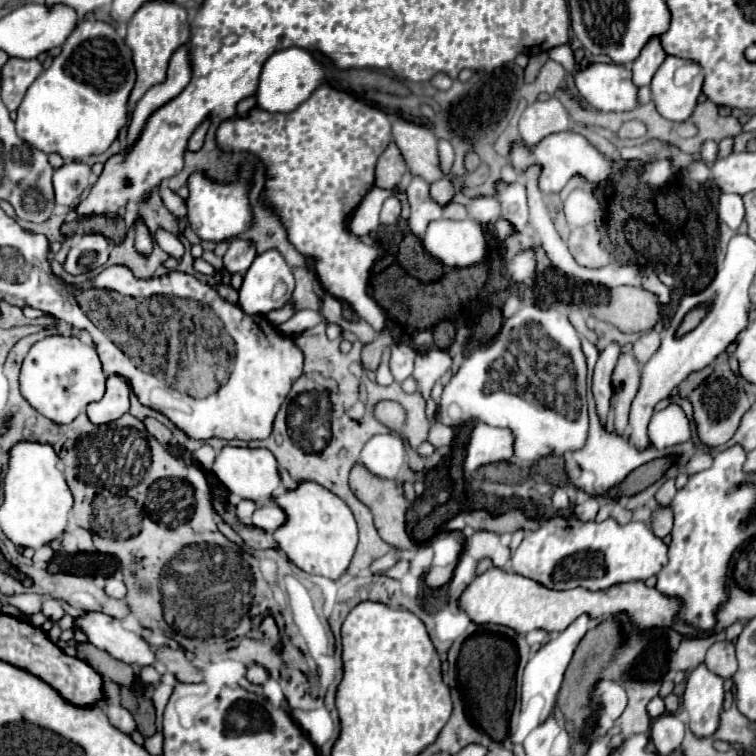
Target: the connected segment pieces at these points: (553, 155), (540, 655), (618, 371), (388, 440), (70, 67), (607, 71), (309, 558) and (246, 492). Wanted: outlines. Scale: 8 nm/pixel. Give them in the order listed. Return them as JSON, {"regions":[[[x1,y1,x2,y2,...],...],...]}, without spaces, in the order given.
{"regions":[[[575,132,549,134,543,140,539,140,533,148,525,146,521,140,517,140,511,144,509,160,511,160,511,166,519,172,537,164,541,168,539,188,541,188,541,192,547,192,547,194,561,192,573,174,583,174,589,182,601,182,601,180,607,180,607,176,613,172,613,162,609,158,605,158,603,154,599,154,581,134,575,134]],[[585,614,579,616,567,630,553,634,551,640,529,658,525,672,523,672,523,688,521,688,521,712,523,712,521,722,525,726,535,728,535,726,543,724,549,718,551,710,555,710,555,700,557,700,557,692,563,682,563,674,565,674,581,638,589,630,589,624,591,624,589,616,585,616]],[[621,354,611,376,611,382,613,382,611,408,613,408,613,426,617,432,625,430,629,406,639,388,639,378,641,378,641,372,639,372,637,360,631,354]],[[397,434,373,436,361,450,359,462,375,476,393,480,405,462,405,442]],[[89,18,71,32,63,44,61,54,55,56,53,64,29,86,17,110,17,136,29,142,33,148,43,150,45,154,57,152,65,160,83,160,87,156,103,154,115,142,119,130,127,124,127,100,133,84,135,68,129,46,123,38,117,36,113,26]],[[591,64,575,72,581,96,601,112,625,112,637,106,637,86,623,64]],[[299,482,297,490,285,492,275,500,289,514,285,526,275,532,275,538,289,560,307,574,325,576,329,580,341,578,357,546,357,524,349,506,315,482]],[[225,446,213,464,213,474,219,478,219,482,233,494,245,498,245,500,253,500,259,502,263,498,271,498,279,484,281,484,281,476,279,476,279,468,277,468,277,460,275,456,267,450,267,448,233,448,233,446]]]}

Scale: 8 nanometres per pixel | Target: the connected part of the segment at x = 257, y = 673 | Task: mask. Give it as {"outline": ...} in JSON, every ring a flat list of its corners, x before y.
{"outline":[[251,664,251,666,247,668,246,677,247,680,253,684,265,684,267,678,269,678,269,674,267,674,267,670,265,670,263,666,259,666,259,664]]}

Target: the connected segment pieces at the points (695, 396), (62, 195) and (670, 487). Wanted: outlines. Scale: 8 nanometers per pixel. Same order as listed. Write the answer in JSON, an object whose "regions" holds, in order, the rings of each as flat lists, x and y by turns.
{"regions":[[[729,364,713,366,713,372,687,396,687,400,693,404,693,418,697,424,699,440,709,448,723,446,735,434,743,414,751,406,751,400,743,390,743,380,731,372]],[[65,162,53,174,55,202,61,206,75,206,81,194,89,188,91,166,83,162]],[[665,480,663,484,661,484,661,488,657,490,657,494,655,494,655,500,657,500,657,504,669,504,671,500,673,500,673,496,675,496,675,492,677,492,677,488,675,488,675,480]]]}

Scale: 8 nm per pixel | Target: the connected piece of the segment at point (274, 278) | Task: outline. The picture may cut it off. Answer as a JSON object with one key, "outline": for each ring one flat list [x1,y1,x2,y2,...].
{"outline":[[267,250,259,254,253,260,251,268,247,270,243,278,243,286,239,290,239,306,247,314,269,314,271,310,279,310,289,302,293,288,295,288,293,272,287,266,285,258,277,250]]}

